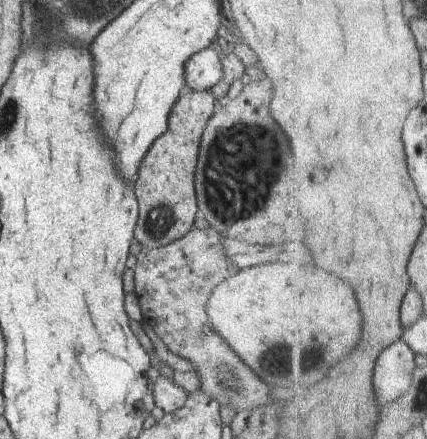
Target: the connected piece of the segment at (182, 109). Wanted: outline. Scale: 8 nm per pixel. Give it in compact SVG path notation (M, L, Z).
M185 89L173 104L165 133L159 136L159 145L147 151L135 193L139 201L139 221L135 239L146 248L160 248L182 238L192 227L199 211L194 188L194 175L198 162L200 139L214 114L214 98L210 90L204 92Z

